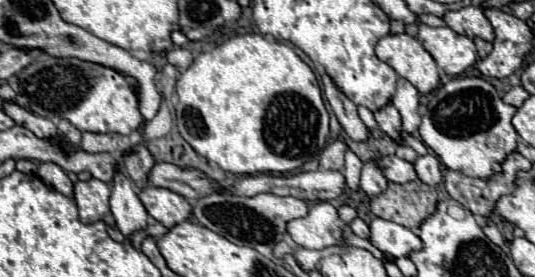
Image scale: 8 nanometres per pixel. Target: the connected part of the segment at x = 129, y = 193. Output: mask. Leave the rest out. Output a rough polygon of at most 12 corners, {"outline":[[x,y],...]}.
{"outline":[[117,171],[111,213],[125,239],[147,227],[133,181]]}

